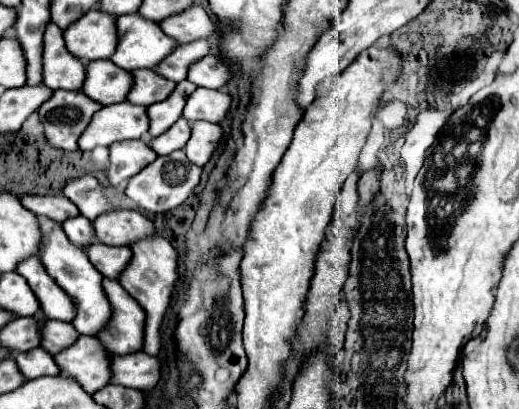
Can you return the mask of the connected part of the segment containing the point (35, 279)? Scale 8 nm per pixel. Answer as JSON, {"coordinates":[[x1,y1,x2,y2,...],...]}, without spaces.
{"coordinates":[[31,256,17,266,17,272,27,278,27,284,35,292,37,300,41,302,41,310,47,318,71,322,77,314,77,308,69,294,57,286,57,282,47,274,45,266,41,264,39,256]]}

